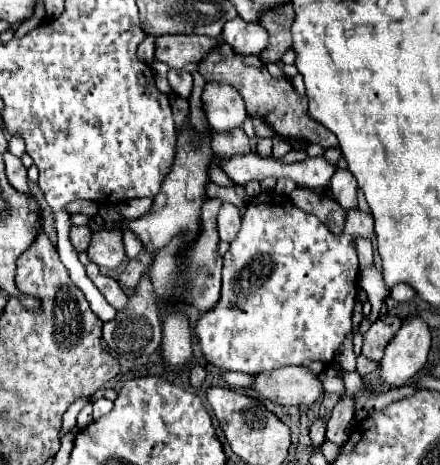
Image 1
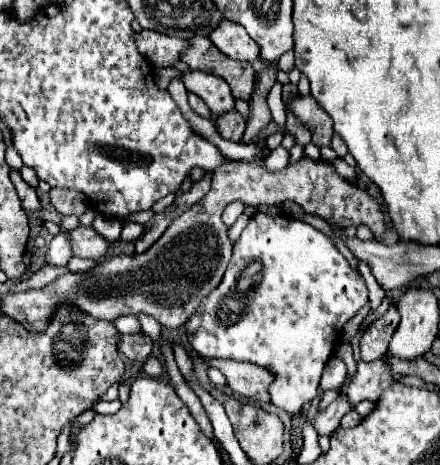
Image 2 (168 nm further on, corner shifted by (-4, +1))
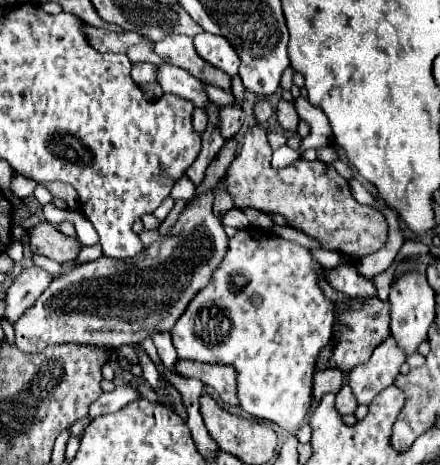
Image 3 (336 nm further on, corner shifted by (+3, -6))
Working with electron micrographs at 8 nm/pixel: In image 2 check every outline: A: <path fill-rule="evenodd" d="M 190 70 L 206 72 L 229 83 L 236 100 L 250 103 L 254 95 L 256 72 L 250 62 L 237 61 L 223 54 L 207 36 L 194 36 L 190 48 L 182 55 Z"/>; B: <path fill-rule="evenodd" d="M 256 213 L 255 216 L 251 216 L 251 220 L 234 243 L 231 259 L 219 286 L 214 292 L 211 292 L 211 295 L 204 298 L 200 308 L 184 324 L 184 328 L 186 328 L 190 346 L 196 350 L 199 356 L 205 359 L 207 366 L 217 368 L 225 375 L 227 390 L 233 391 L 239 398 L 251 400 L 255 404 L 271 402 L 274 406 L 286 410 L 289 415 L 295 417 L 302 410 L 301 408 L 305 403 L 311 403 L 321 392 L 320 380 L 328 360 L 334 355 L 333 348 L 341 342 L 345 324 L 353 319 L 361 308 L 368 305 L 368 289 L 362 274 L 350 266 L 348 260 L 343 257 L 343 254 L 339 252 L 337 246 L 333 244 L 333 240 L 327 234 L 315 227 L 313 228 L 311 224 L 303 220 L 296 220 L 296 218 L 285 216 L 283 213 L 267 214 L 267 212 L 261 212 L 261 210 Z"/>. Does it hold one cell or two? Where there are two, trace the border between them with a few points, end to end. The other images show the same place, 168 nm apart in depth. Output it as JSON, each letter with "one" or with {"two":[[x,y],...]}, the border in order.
{"A":"one","B":{"two":[[205,359],[247,361],[266,367],[275,375],[268,387],[268,397],[271,401]]}}

